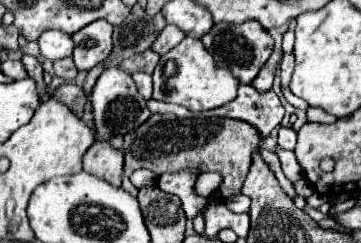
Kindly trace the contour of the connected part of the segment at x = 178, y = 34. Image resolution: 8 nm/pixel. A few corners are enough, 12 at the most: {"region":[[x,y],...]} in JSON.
{"region":[[166,25],[156,43],[156,53],[164,55],[186,35],[174,25]]}

